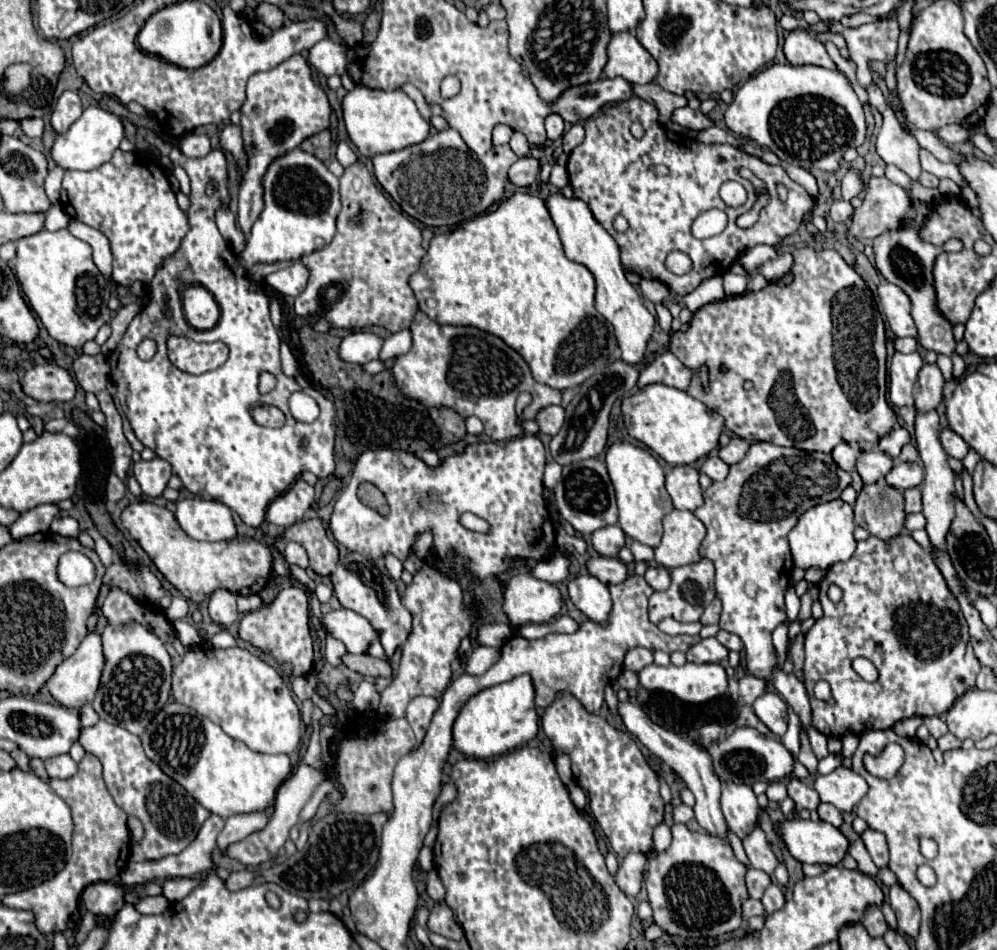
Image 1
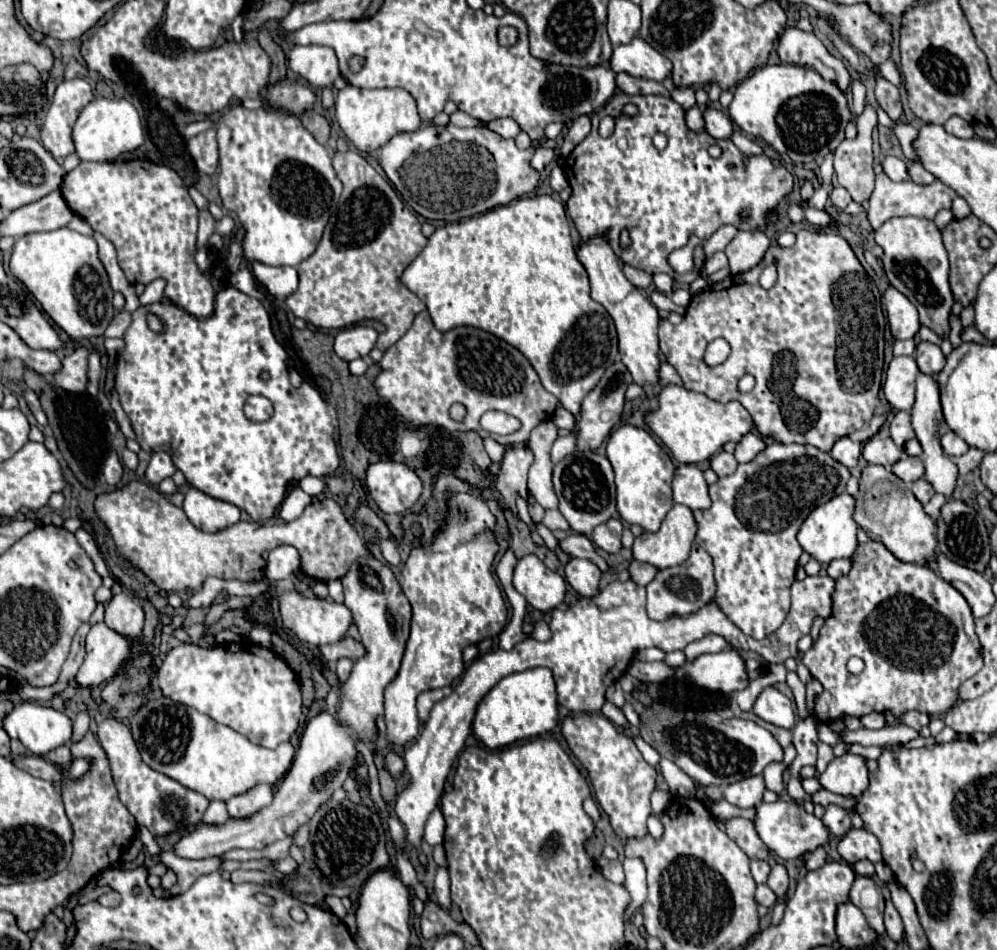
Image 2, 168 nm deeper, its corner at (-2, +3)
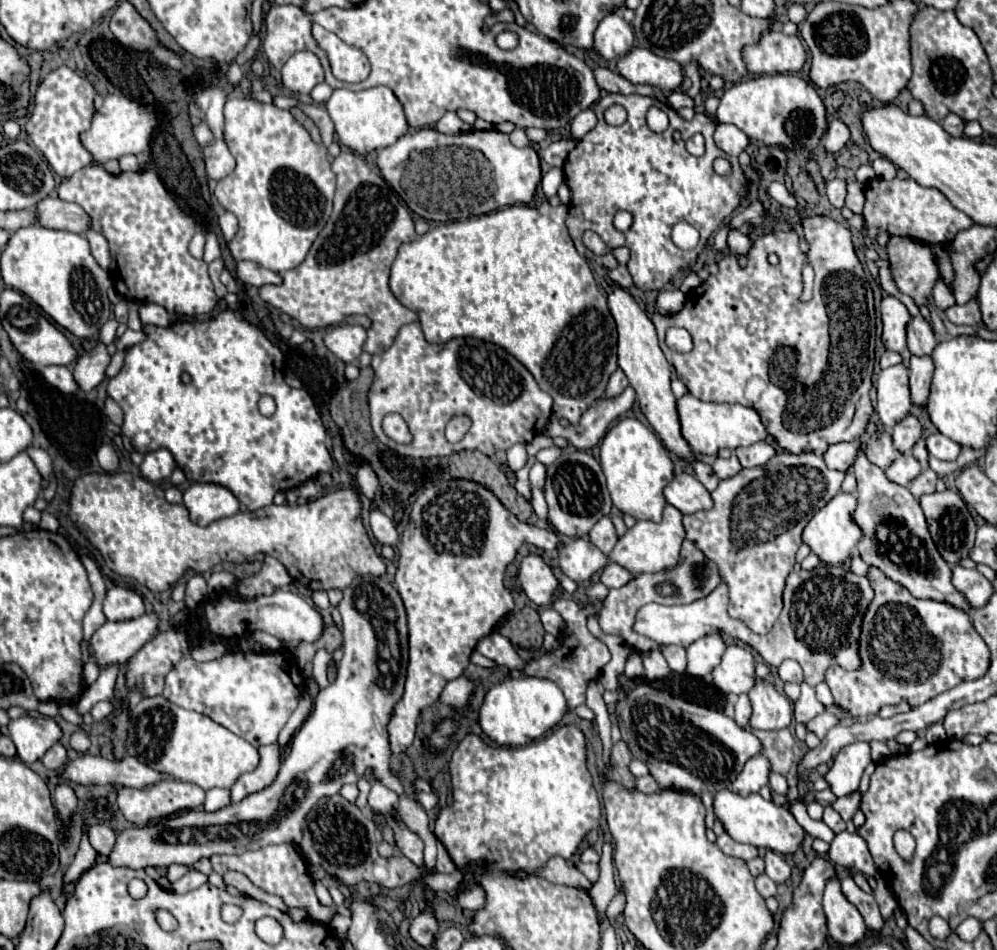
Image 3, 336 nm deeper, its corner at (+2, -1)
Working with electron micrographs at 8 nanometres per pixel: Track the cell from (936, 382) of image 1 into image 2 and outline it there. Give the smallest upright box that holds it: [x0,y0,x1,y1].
[916,341,946,375]

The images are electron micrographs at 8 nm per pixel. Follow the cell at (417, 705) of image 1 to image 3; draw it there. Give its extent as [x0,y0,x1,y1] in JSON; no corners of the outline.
[440,675,474,709]

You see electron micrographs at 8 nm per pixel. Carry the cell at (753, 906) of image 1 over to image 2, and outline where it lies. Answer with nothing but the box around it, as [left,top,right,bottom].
[756,883,776,907]

